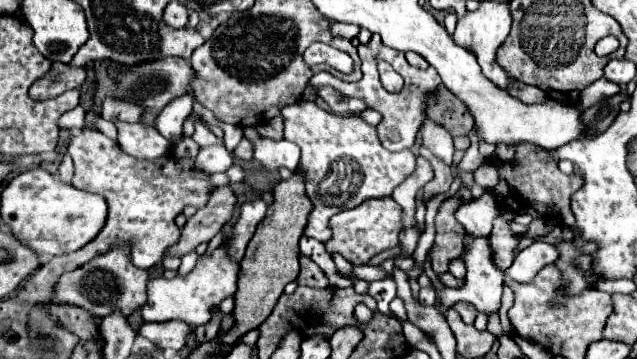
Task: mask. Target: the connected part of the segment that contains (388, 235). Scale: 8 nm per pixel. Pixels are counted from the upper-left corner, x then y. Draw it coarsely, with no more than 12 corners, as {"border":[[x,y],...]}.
{"border":[[370,198],[332,216],[330,254],[362,266],[398,244],[402,208]]}

